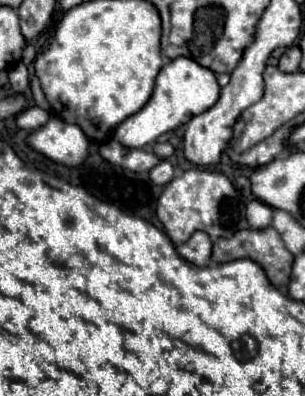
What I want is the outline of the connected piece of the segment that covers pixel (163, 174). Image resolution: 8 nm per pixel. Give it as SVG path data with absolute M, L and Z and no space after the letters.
M161 161L149 171L149 175L155 185L167 185L173 179L173 165L169 161Z

